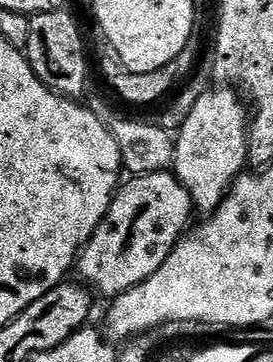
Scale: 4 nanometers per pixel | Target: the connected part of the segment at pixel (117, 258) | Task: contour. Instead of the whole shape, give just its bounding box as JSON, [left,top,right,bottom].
[77,173,192,296]

